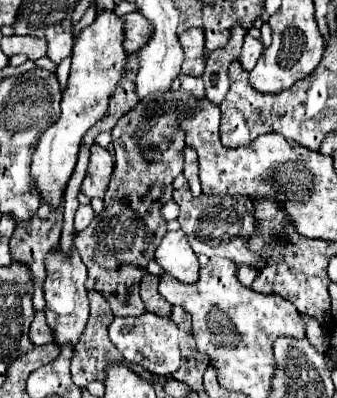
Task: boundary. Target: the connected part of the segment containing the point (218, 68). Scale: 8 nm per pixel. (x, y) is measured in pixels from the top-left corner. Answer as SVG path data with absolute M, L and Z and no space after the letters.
M236 27L232 31L232 39L230 43L222 49L222 51L214 51L208 61L206 61L206 69L202 73L202 81L206 85L206 97L214 103L222 103L222 99L228 93L230 81L228 81L228 67L234 59L238 59L242 43L244 43L244 35L246 29Z

